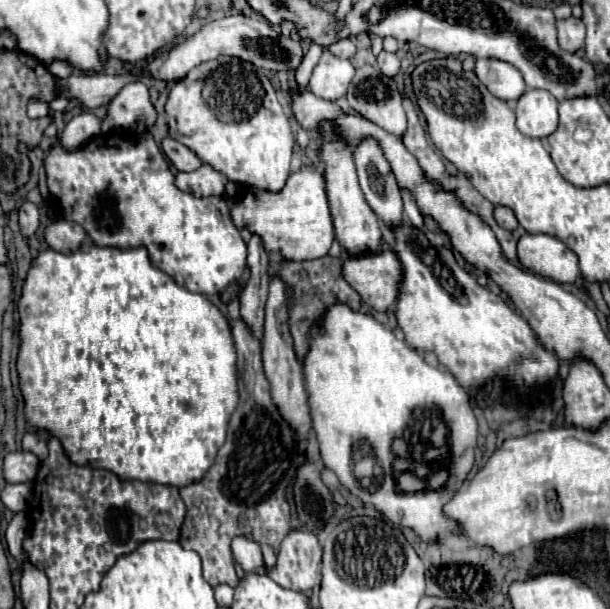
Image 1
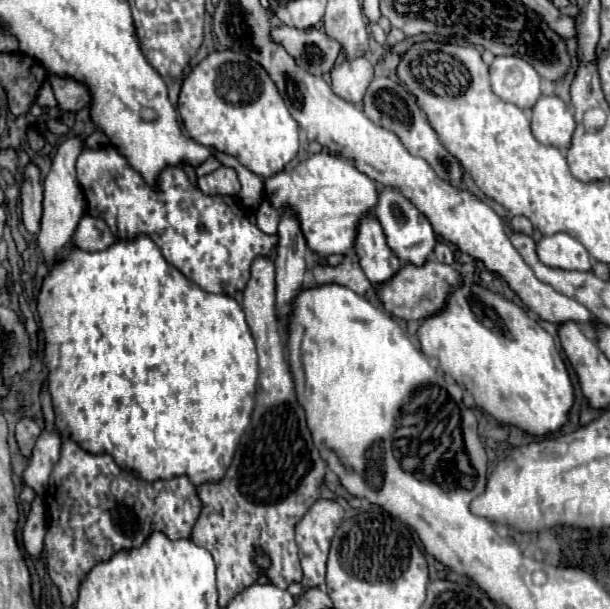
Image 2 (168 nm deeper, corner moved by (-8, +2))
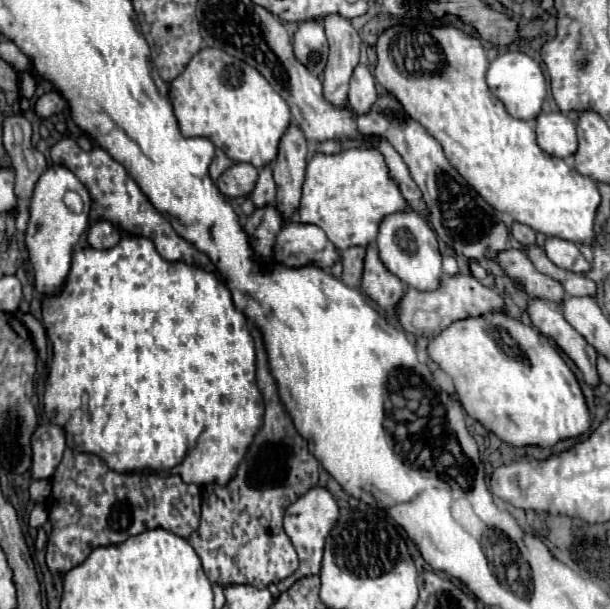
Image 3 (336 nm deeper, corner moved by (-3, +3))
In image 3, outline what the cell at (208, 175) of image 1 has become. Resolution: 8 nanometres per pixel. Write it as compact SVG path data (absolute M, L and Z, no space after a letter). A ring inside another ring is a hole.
M235 163L215 181L217 189L227 197L241 197L253 191L257 181L257 169L249 163Z

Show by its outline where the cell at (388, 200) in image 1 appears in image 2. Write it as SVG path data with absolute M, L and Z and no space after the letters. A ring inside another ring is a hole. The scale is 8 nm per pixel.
M382 188L380 190L380 204L374 210L378 222L382 224L382 230L386 234L386 242L390 246L390 250L398 256L398 260L406 262L406 264L414 264L414 266L422 266L426 264L428 256L434 252L436 246L436 234L428 222L428 218L416 208L412 206L410 200L404 200L404 196L400 196L400 192L396 192L394 188Z

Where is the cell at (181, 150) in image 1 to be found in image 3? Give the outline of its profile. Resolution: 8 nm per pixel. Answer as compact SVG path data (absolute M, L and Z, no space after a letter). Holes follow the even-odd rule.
M217 149L215 151L215 157L213 157L213 161L211 161L211 167L209 167L209 175L211 175L211 179L215 181L225 169L229 169L233 165L233 161L221 151L221 149Z

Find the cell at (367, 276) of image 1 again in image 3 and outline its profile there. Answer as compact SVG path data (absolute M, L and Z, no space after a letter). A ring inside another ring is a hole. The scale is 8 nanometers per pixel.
M457 273L443 275L435 291L415 291L415 287L407 287L405 295L397 303L397 319L405 331L413 335L425 335L427 339L431 339L457 319L497 309L503 309L503 297L497 291L481 285L473 275Z

